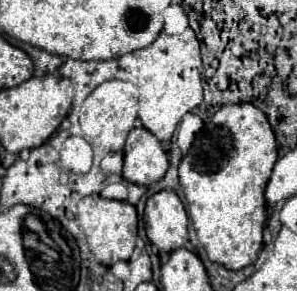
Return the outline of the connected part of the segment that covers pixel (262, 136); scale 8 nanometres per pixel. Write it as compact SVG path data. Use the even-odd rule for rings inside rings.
M252 103L222 105L200 129L188 153L182 155L178 175L188 203L188 215L202 247L214 263L238 271L258 259L268 221L264 187L276 159L276 135L264 111ZM220 155L224 157L220 159Z

